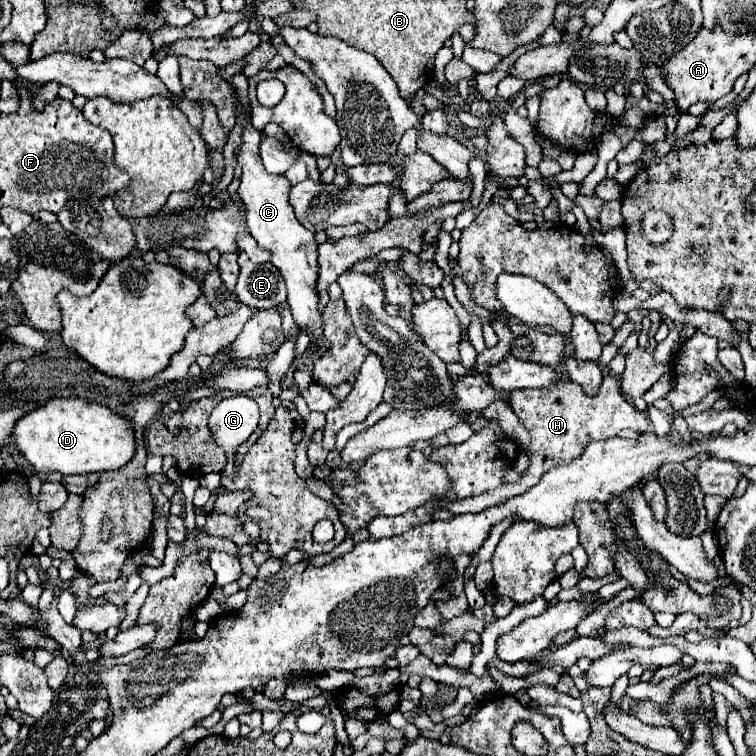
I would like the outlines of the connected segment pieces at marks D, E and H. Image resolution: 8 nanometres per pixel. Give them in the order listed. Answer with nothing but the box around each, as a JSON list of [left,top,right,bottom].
[[12,400,134,476],[236,252,286,310],[440,374,650,514]]

